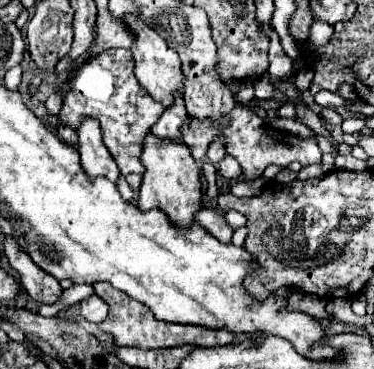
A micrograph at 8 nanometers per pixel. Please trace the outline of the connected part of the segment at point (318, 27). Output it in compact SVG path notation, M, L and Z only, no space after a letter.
M314 21L314 23L312 23L312 29L310 29L310 45L314 45L314 47L326 45L326 43L330 41L332 33L334 33L334 29L332 29L328 23L324 23L324 21Z

